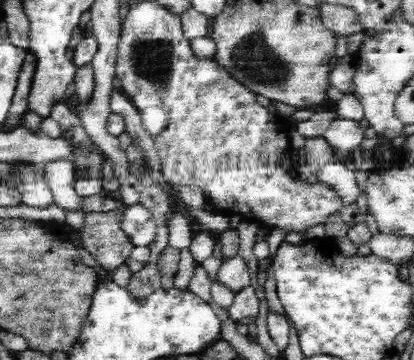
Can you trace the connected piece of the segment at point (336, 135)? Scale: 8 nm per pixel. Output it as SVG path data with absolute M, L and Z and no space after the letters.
M336 118L329 124L323 138L330 145L330 149L334 151L337 161L349 163L350 154L364 140L365 131L359 121Z

